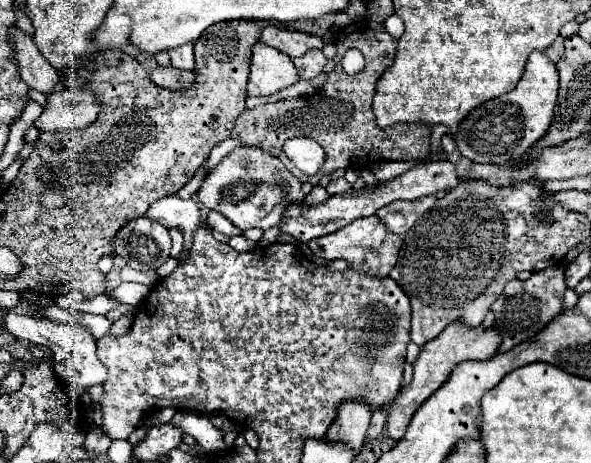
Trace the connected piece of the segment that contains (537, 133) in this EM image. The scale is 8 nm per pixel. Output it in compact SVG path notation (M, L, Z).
M532 52L528 56L524 76L516 84L516 88L506 92L506 94L502 94L502 96L498 96L498 98L492 98L492 100L484 102L478 108L474 108L460 122L458 132L452 134L452 140L456 142L458 152L462 156L470 158L472 162L480 162L480 164L508 164L512 160L518 160L524 152L528 152L546 134L546 130L548 130L548 126L552 122L556 96L558 96L558 70L556 70L556 64L544 52Z

